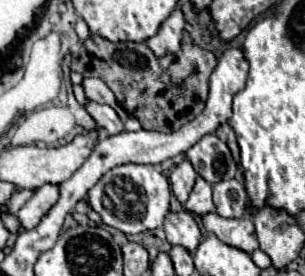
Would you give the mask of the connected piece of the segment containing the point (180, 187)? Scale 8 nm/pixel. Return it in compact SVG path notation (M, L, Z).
M189 161L179 163L171 171L169 183L171 183L171 191L173 191L173 195L177 197L179 203L185 203L187 201L193 185L195 185L195 177L197 177L197 173L195 173L195 169L193 169L193 165Z

